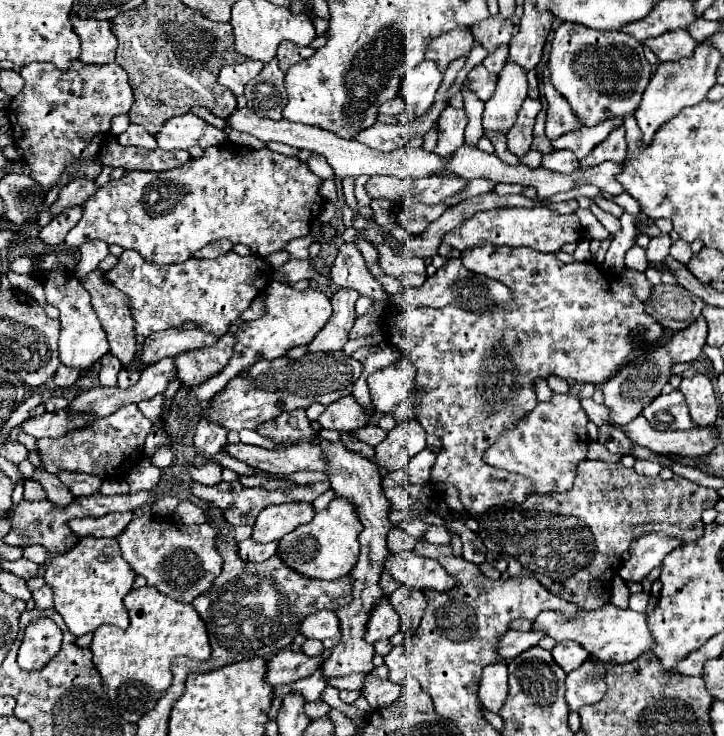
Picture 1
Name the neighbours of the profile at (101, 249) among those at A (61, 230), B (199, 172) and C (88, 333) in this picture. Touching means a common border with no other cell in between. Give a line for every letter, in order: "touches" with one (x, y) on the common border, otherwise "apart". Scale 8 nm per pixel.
A: apart
B: touches (95, 239)
C: touches (75, 277)

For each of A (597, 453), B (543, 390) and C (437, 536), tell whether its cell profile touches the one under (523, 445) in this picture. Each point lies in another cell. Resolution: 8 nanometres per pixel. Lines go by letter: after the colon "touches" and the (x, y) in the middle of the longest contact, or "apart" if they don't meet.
A: touches (587, 449)
B: touches (548, 400)
C: apart

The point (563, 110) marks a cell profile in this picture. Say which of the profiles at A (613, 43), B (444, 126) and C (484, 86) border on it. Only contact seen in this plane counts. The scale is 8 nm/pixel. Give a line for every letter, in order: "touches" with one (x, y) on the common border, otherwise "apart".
A: touches (563, 95)
B: apart
C: apart

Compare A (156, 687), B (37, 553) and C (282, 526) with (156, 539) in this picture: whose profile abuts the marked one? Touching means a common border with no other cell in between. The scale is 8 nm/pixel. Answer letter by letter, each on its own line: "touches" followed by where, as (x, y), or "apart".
A: touches (168, 595)
B: apart
C: apart

